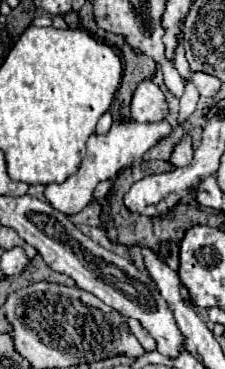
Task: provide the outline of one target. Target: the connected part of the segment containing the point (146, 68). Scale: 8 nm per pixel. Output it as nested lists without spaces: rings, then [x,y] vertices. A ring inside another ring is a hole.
[[[104,34],[104,42],[118,48],[124,60],[124,72],[122,72],[122,82],[118,88],[118,100],[120,100],[120,112],[122,112],[122,120],[130,120],[130,100],[132,94],[136,90],[136,86],[144,80],[150,80],[156,72],[156,64],[146,58],[146,56],[138,56],[136,52],[132,52],[132,48],[126,44],[126,40],[122,36]]]

